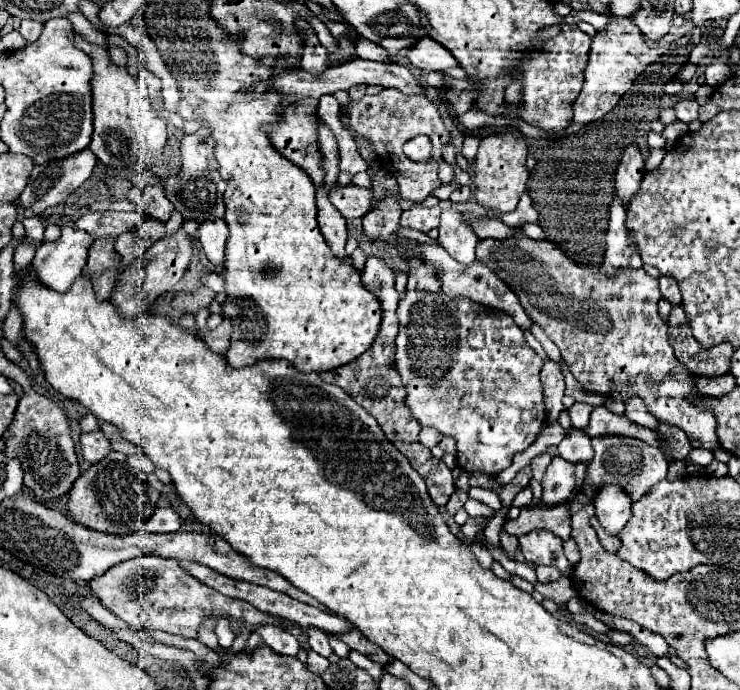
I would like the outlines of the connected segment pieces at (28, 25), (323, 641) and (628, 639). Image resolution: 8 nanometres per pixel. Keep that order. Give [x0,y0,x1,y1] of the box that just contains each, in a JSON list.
[[19,20,43,44],[307,626,333,658],[608,630,635,646]]

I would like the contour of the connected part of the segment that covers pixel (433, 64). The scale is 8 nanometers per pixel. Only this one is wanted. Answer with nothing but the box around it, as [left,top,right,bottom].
[407,36,459,72]

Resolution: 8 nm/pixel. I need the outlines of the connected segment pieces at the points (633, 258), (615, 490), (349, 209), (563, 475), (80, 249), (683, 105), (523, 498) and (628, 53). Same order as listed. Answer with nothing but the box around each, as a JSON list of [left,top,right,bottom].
[[603,197,641,274],[593,484,631,536],[329,184,371,218],[543,456,575,506],[31,222,93,292],[675,100,697,124],[511,486,533,508],[571,18,685,126]]

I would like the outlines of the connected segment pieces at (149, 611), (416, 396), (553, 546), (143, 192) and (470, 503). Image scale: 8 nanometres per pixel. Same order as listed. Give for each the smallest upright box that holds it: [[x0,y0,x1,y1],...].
[[89,556,277,638],[395,258,547,476],[517,528,571,576],[127,182,173,220],[463,498,493,516]]

